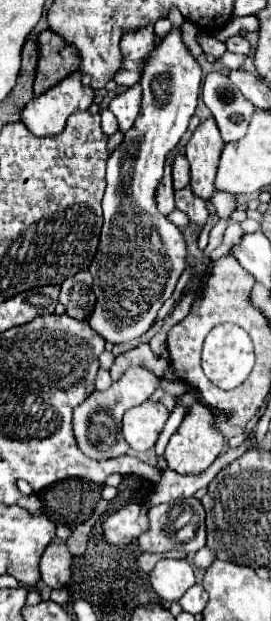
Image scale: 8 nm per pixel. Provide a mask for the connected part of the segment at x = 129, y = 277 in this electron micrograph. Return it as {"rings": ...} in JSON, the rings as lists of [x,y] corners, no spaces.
{"rings":[[[172,27],[146,57],[138,81],[142,85],[140,115],[108,159],[108,187],[102,199],[104,225],[98,253],[90,265],[96,307],[88,323],[110,343],[124,343],[146,333],[156,321],[162,301],[170,299],[184,271],[184,237],[166,215],[158,213],[154,193],[164,171],[166,155],[178,145],[194,115],[200,79],[200,63],[184,45],[182,31]]]}

